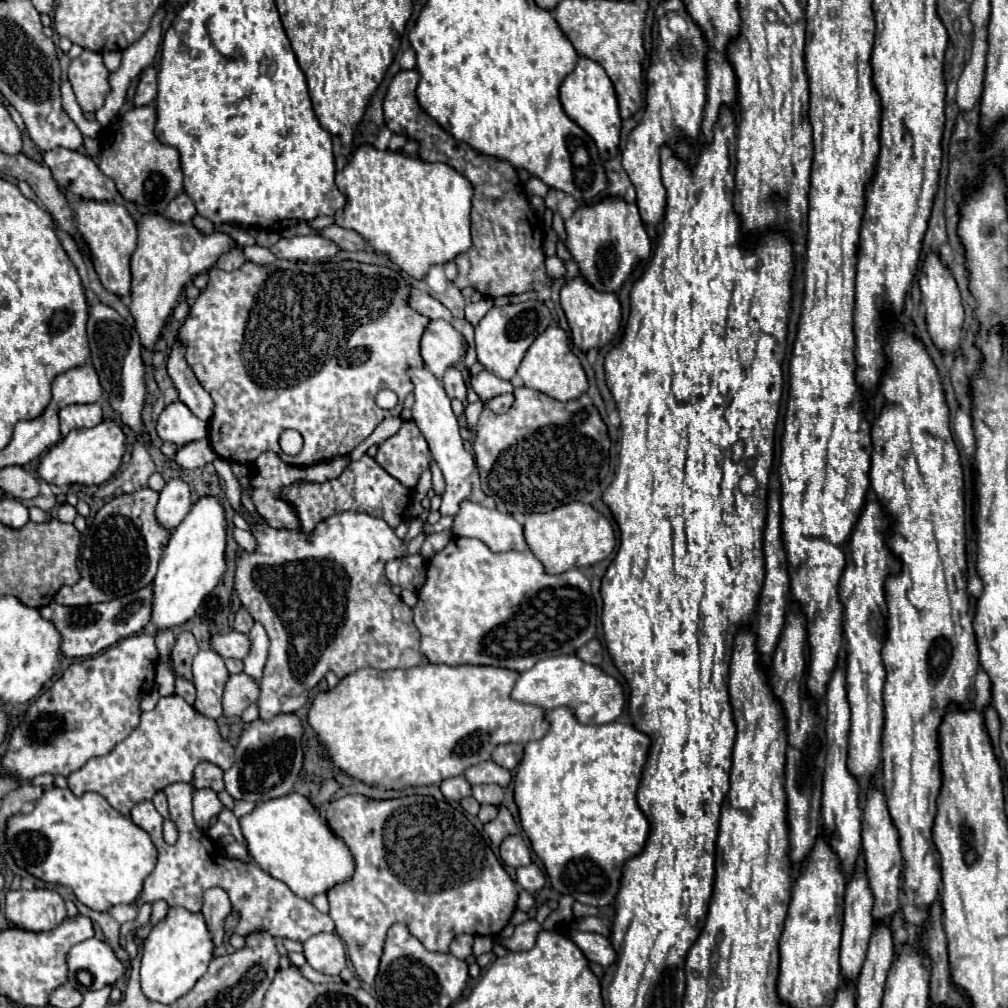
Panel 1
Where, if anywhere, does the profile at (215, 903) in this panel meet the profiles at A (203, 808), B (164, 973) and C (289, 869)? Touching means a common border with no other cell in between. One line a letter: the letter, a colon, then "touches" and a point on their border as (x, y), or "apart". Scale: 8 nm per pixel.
A: apart
B: touches (208, 931)
C: apart

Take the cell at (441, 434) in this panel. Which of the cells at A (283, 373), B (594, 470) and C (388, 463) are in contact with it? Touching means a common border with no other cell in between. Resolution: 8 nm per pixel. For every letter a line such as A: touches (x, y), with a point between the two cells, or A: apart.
A: touches (408, 375)
B: touches (474, 462)
C: touches (424, 438)

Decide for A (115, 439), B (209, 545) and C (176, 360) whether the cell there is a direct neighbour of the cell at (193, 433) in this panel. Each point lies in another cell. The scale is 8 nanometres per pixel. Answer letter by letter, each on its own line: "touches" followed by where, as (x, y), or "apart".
A: apart
B: apart
C: touches (192, 411)

